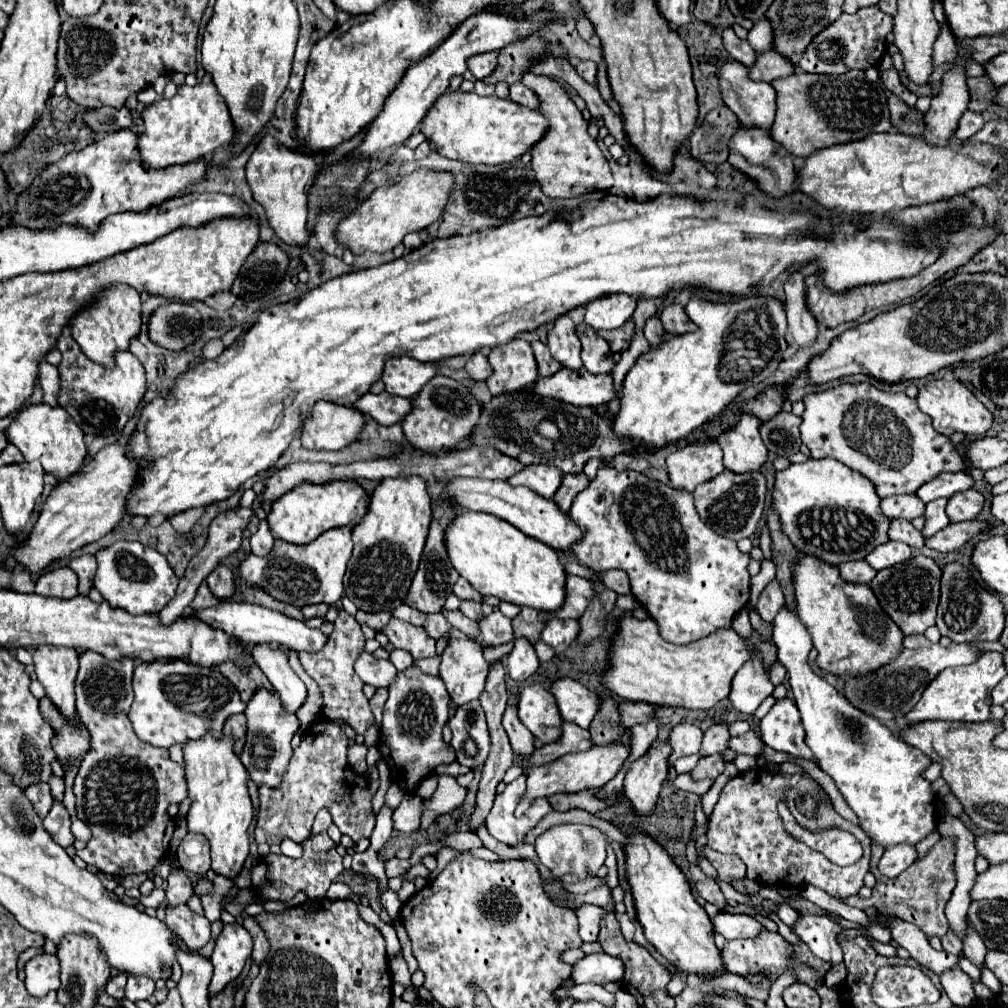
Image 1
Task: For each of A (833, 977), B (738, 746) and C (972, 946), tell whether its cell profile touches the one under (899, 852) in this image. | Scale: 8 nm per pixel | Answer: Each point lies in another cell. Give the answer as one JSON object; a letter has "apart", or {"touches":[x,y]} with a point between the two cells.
{"A":"apart","B":"apart","C":"apart"}

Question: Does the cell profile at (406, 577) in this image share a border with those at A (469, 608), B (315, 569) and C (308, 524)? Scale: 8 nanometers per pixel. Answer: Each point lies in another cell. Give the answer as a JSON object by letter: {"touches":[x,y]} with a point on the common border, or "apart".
{"A":"apart","B":{"touches":[348,561]},"C":{"touches":[364,513]}}

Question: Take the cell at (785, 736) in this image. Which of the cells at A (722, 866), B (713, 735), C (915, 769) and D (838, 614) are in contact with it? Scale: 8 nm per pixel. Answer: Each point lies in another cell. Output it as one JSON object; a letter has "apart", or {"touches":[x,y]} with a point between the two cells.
{"A":"apart","B":"apart","C":{"touches":[803,727]},"D":"apart"}

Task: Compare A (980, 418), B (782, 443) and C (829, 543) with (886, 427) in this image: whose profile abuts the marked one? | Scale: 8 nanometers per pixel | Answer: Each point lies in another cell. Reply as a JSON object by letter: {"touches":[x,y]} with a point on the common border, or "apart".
{"A":{"touches":[931,419]},"B":{"touches":[800,431]},"C":{"touches":[853,469]}}

